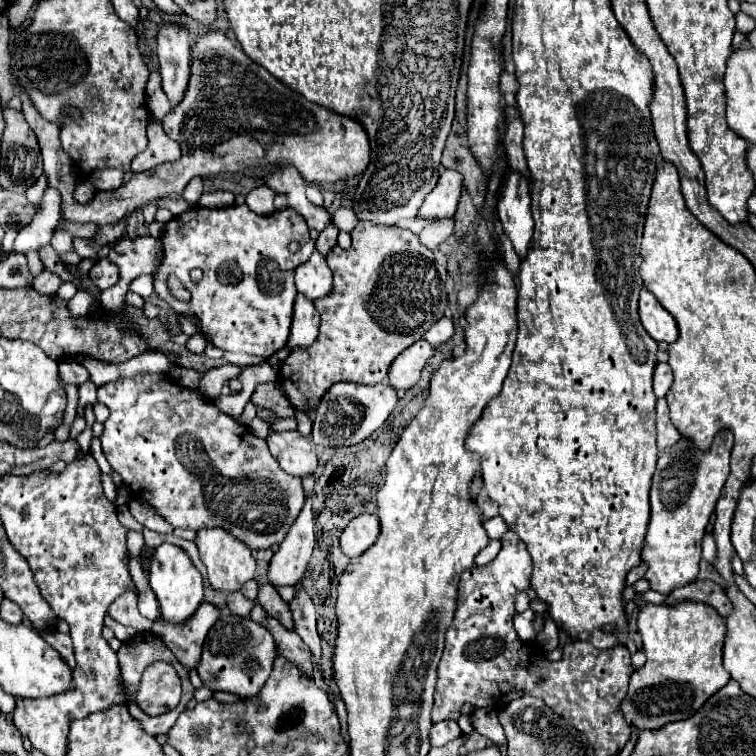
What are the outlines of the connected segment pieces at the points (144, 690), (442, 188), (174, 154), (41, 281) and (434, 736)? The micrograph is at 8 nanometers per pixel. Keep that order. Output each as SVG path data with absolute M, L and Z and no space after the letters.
M163 661L154 662L143 672L137 704L149 716L173 710L181 698L181 682L174 668Z
M443 170L437 186L419 208L419 216L423 220L425 218L437 218L437 220L453 218L461 190L463 190L463 176L455 170Z
M151 120L149 128L147 128L147 138L149 138L149 146L145 148L145 152L137 154L131 162L131 170L133 172L143 172L143 170L151 170L157 164L163 162L173 162L181 158L181 148L175 140L171 140L163 128L159 120Z
M43 270L41 274L35 276L35 282L33 282L33 288L41 294L57 294L59 286L63 284L63 280L57 280L57 276L53 276L53 272L49 270Z
M443 720L443 722L433 724L431 734L429 734L431 746L443 746L443 744L447 744L459 736L461 736L461 728L455 720Z

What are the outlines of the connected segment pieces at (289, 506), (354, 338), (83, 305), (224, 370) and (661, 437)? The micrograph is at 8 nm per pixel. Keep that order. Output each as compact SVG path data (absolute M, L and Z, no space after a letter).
M139 374L101 386L97 400L111 412L101 436L107 462L123 476L133 498L151 504L171 526L191 530L223 528L249 548L271 548L285 538L305 502L301 478L281 472L267 442L207 402L201 392L181 388L165 374Z
M359 222L359 224L351 230L351 240L353 240L353 242L351 242L351 248L349 248L349 250L341 250L339 246L335 246L335 248L327 254L327 264L329 264L329 268L331 268L331 272L333 272L333 292L329 292L329 296L323 296L323 300L317 300L317 302L315 302L315 308L317 308L319 314L321 314L321 326L319 326L319 336L317 336L317 340L315 340L311 346L307 346L307 348L293 348L293 354L289 354L289 358L283 362L281 372L279 372L279 374L281 374L281 376L279 376L279 378L281 378L279 384L281 384L281 388L285 390L287 400L291 400L291 402L293 402L291 406L303 410L311 420L313 420L313 416L315 416L315 406L319 404L321 396L329 390L331 384L335 384L335 382L357 382L357 384L379 384L379 382L383 382L385 376L387 376L387 372L389 372L389 364L391 364L405 348L409 348L413 342L421 340L421 338L423 338L423 332L427 332L437 320L441 320L441 318L445 316L445 310L447 310L447 290L445 290L447 270L445 270L445 266L441 266L441 264L435 262L433 252L419 242L419 236L417 236L417 234L413 234L411 230L397 228L397 226L379 226L379 224L373 224L373 222Z
M79 290L79 292L69 300L69 310L71 310L73 316L75 316L75 314L77 314L77 316L89 314L91 306L93 306L93 296L91 296L89 292L85 292L85 290Z
M225 364L225 366L217 366L217 368L211 368L203 374L201 378L201 386L199 390L205 394L205 396L211 396L211 398L217 398L221 394L221 386L225 380L231 380L233 376L239 376L241 374L241 368L239 366L233 366L233 364Z
M659 398L657 400L657 444L659 444L659 450L673 446L677 442L677 438L681 438L681 434L677 432L673 422L669 420L667 400Z

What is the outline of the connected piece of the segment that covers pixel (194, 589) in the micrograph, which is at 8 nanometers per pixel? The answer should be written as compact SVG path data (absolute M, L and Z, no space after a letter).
M161 544L153 550L149 562L149 586L159 600L161 616L175 624L185 622L203 602L203 578L199 570L193 566L187 552L173 544Z

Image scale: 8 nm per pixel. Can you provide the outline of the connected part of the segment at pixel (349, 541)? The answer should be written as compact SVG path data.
M361 514L353 518L343 530L341 550L349 558L357 558L377 540L379 532L381 532L381 524L377 520L377 514Z

